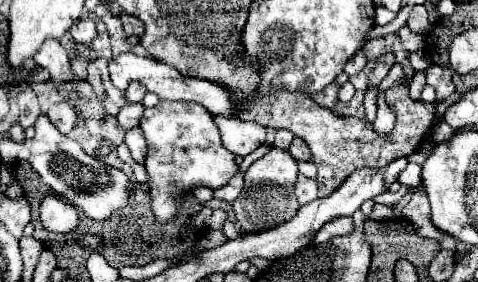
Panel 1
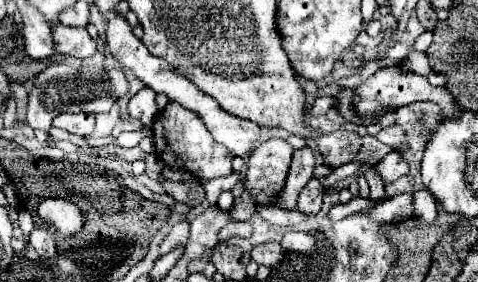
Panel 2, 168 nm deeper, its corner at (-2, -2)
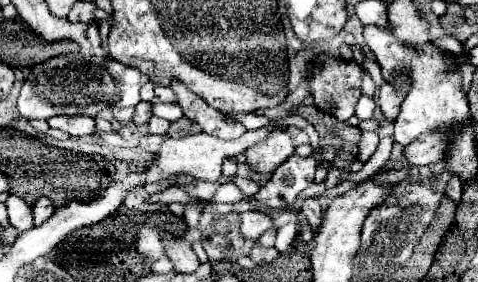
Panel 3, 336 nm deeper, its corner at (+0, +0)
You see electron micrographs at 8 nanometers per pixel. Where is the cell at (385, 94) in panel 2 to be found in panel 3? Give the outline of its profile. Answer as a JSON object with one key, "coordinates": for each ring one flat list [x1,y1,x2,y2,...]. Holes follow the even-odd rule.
{"coordinates":[[324,58,322,66,310,80,310,90,318,110,348,120,354,116,360,98,364,70,356,62,336,62]]}

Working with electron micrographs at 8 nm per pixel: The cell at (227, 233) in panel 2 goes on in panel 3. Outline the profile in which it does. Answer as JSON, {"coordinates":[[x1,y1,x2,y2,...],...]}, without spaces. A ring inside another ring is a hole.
{"coordinates":[[254,210,254,212,244,212,242,214,242,226,240,226,240,230,242,230,242,236,246,240,256,242,260,238,260,234,264,234,270,226,272,226,272,220,264,212,256,212]]}

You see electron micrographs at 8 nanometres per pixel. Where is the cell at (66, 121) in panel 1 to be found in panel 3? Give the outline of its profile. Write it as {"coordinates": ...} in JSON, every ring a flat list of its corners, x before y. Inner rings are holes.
{"coordinates":[[52,116,48,118,50,128,68,132,70,136,90,136,94,134,94,118,90,116]]}

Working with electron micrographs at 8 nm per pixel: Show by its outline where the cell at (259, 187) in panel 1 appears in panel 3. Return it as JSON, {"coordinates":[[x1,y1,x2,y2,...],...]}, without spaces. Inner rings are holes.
{"coordinates":[[276,132,272,138,254,144,246,150,246,164,258,174,272,174,282,162,294,154,294,144,288,132]]}

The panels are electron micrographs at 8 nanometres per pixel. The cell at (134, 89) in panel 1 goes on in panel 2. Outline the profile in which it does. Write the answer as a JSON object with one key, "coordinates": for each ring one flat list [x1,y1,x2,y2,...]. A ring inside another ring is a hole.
{"coordinates":[[142,88,136,96,130,98,128,102,128,110,130,110,130,116,140,120,144,126,152,126,154,118,158,116,158,106,154,102,154,96,156,92,150,90,150,88]]}

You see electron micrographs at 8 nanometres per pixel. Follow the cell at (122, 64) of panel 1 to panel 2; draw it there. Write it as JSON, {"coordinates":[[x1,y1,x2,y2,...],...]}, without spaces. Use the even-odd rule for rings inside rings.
{"coordinates":[[60,22,52,24,52,38,54,38,54,50,66,56,76,58,90,58,96,54,96,42,90,38,86,28,78,26,62,26]]}

